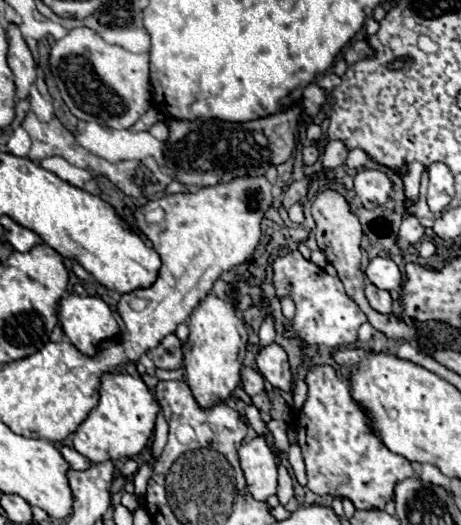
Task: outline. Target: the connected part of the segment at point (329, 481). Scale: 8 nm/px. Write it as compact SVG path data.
M312 367L306 385L308 399L296 417L296 431L306 463L308 489L318 495L346 497L356 509L384 509L394 499L396 483L414 475L410 461L386 449L372 433L364 411L352 401L348 379L342 379L334 367Z

